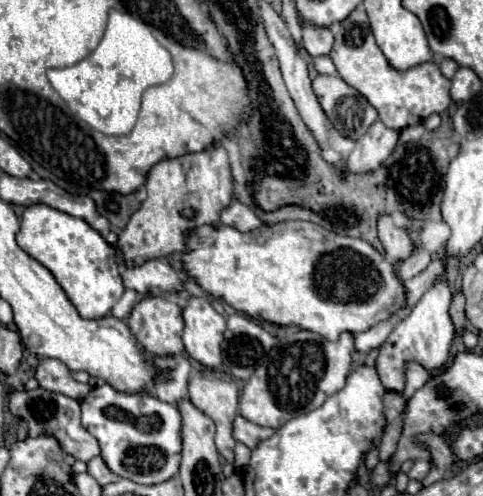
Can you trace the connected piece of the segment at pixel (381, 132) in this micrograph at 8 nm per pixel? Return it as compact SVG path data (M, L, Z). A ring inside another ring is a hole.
M376 121L368 129L368 133L360 141L356 141L354 151L346 159L348 169L352 173L376 171L376 167L380 167L390 157L396 143L398 143L398 131Z

